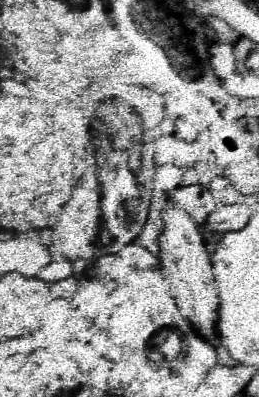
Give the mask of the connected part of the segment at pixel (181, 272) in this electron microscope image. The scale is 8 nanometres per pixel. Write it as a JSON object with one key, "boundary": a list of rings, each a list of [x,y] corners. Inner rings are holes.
{"boundary":[[[167,203],[161,209],[159,217],[161,217],[163,231],[154,246],[147,247],[147,249],[159,259],[159,267],[163,265],[163,274],[169,287],[169,293],[173,293],[173,299],[175,299],[179,311],[185,317],[189,317],[193,321],[193,325],[205,337],[211,339],[213,325],[217,319],[219,297],[217,297],[217,283],[215,283],[215,275],[213,275],[213,261],[211,261],[211,253],[209,253],[207,245],[205,245],[203,233],[189,215],[185,215],[181,209],[177,209],[171,203]]]}

